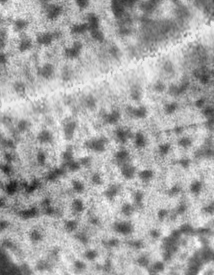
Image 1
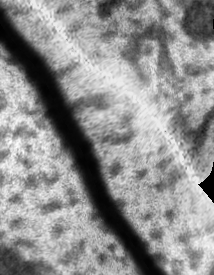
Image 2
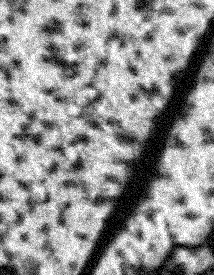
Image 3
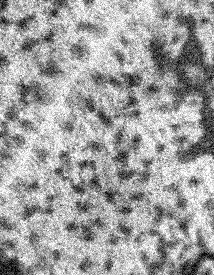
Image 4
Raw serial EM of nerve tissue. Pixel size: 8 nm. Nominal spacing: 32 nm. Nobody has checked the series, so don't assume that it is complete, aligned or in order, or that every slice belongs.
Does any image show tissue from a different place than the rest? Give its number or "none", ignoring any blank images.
none

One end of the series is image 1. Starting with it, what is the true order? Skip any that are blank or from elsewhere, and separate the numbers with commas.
1, 2, 4, 3

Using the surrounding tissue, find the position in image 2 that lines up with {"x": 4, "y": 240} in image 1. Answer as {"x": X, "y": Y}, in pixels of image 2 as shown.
{"x": 16, "y": 238}

